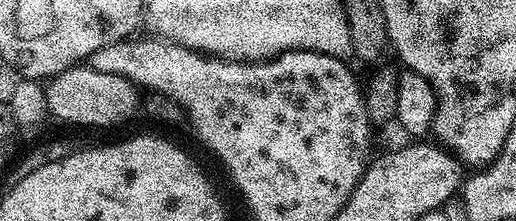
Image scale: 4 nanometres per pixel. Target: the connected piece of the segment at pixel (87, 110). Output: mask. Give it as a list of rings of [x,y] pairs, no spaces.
[[[87,64],[71,66],[66,72],[57,74],[47,83],[45,89],[48,101],[48,114],[56,117],[60,122],[69,122],[72,126],[112,126],[115,122],[124,122],[132,113],[138,110],[138,98],[136,102],[137,87],[129,78],[123,78],[117,74],[107,74],[93,70]]]

